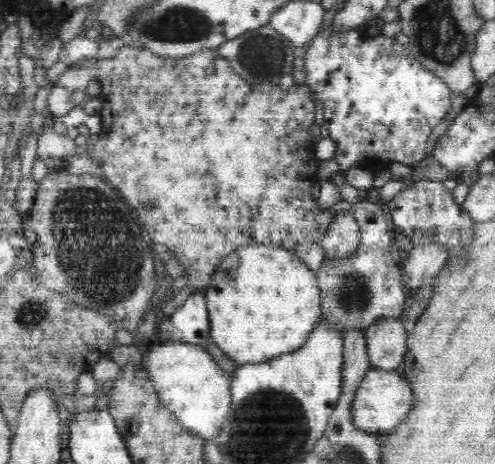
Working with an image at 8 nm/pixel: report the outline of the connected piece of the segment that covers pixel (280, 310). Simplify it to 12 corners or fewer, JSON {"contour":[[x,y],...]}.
{"contour":[[246,244],[204,295],[240,365],[298,350],[322,322],[316,272]]}

